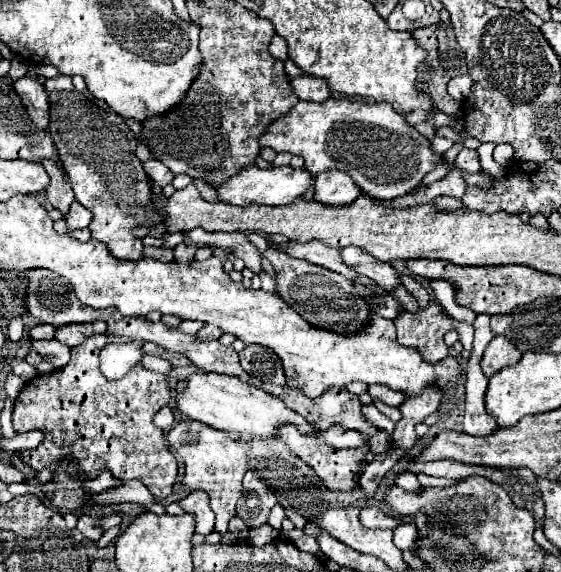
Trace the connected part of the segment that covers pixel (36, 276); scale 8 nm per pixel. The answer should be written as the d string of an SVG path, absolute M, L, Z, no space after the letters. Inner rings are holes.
M35 268L35 270L25 272L25 280L27 280L27 298L25 298L27 310L43 324L51 324L57 328L57 326L75 324L75 322L95 322L101 318L101 312L77 300L75 292L71 292L71 284L67 284L67 280L63 280L61 276Z

